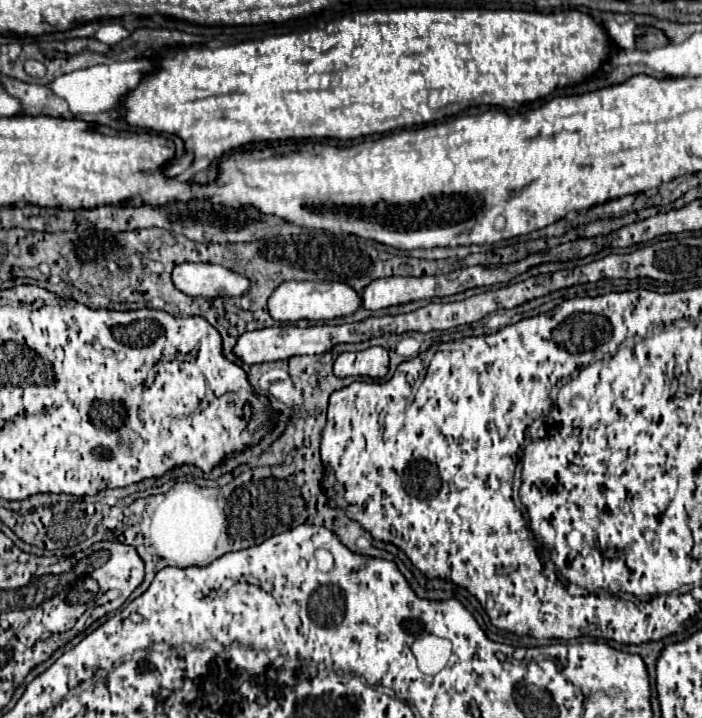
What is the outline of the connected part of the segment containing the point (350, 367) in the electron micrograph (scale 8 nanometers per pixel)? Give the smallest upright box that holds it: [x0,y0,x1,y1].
[335,348,389,378]

